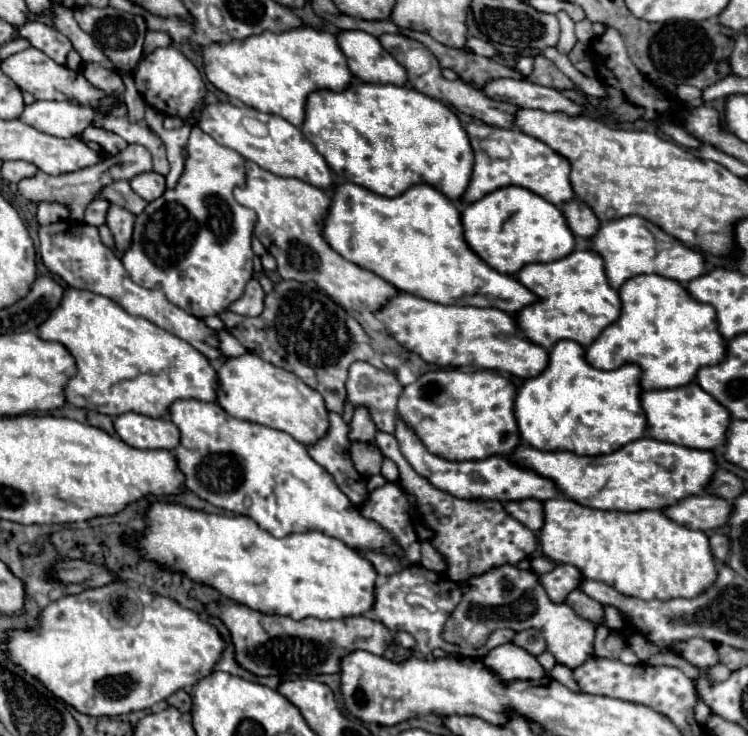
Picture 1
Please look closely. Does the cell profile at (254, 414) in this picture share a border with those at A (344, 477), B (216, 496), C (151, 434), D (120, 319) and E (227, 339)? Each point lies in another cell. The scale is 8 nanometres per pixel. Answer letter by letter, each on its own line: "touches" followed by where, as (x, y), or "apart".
A: touches (324, 433)
B: touches (260, 423)
C: apart
D: touches (217, 383)
E: touches (234, 356)

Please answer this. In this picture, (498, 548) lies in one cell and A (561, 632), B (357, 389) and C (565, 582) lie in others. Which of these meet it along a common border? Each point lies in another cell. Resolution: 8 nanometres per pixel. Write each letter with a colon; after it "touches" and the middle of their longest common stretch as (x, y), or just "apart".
A: touches (488, 571)
B: touches (385, 432)
C: apart

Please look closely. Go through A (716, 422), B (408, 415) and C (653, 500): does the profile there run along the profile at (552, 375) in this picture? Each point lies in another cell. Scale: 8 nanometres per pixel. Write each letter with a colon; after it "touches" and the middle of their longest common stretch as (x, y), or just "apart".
A: touches (643, 412)
B: touches (515, 416)
C: touches (580, 453)

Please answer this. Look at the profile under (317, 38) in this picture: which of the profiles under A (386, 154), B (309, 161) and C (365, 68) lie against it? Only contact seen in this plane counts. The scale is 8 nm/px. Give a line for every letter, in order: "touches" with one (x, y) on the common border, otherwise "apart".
A: touches (320, 89)
B: touches (267, 113)
C: touches (344, 56)

